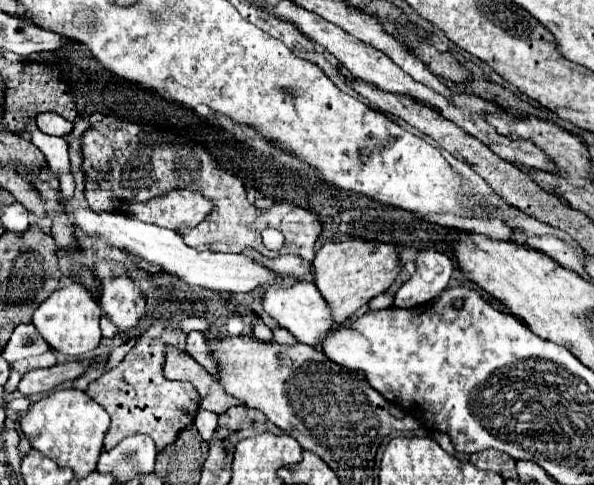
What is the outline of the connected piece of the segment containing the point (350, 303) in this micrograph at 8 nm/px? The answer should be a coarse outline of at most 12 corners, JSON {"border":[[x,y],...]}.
{"border":[[325,243],[315,285],[345,323],[401,273],[391,243]]}

